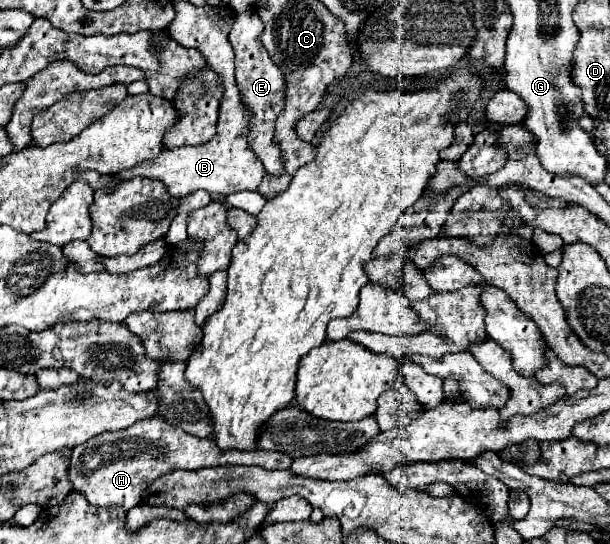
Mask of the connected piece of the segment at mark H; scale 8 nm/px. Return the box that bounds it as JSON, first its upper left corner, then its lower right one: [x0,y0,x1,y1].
[69,417,291,509]

